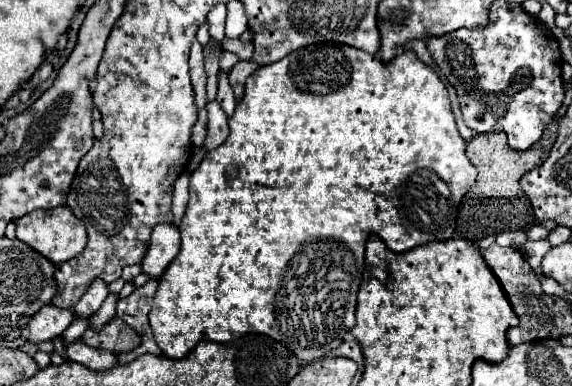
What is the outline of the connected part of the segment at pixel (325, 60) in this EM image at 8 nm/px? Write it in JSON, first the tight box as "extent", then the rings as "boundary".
{"extent":[150,43,476,363],"boundary":[[[322,43],[308,45],[276,63],[260,67],[246,81],[246,95],[230,117],[228,139],[220,147],[208,151],[206,157],[210,161],[202,161],[200,167],[190,175],[190,201],[186,205],[186,213],[180,225],[182,247],[162,275],[158,291],[154,295],[154,305],[150,309],[150,327],[156,345],[166,357],[182,359],[202,339],[228,343],[246,333],[260,333],[286,345],[302,361],[312,363],[326,357],[342,345],[344,333],[354,327],[356,295],[362,283],[364,249],[370,235],[380,237],[394,253],[404,253],[430,241],[452,239],[456,229],[458,205],[476,181],[476,167],[468,161],[464,149],[466,141],[456,129],[444,83],[412,51],[404,51],[386,65],[376,55],[364,53],[360,49],[338,43]]]}

